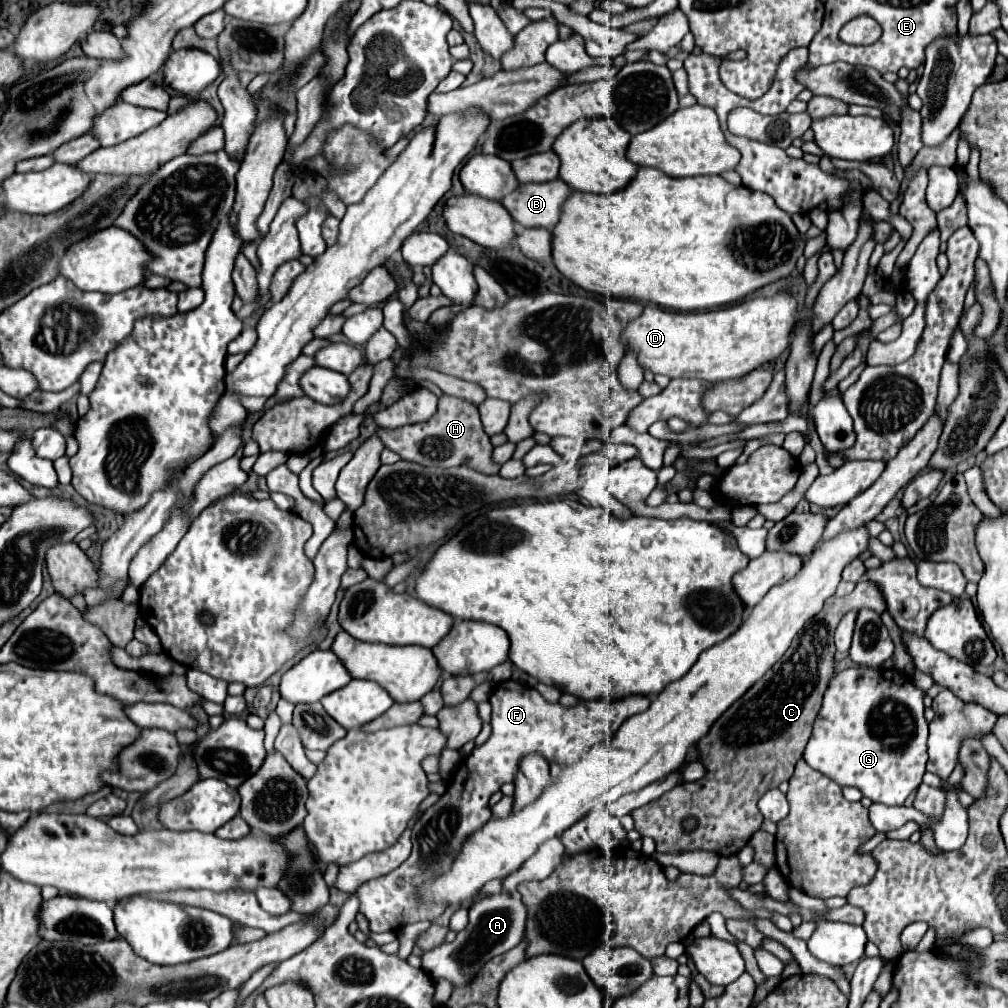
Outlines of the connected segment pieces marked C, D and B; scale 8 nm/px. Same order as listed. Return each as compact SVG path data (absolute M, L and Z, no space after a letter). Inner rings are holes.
M862 580L848 596L832 596L826 600L822 612L800 630L786 654L760 682L738 698L698 742L700 762L708 766L708 774L698 782L680 782L656 802L636 808L630 814L640 836L652 836L658 852L708 850L718 856L730 856L738 854L740 848L748 844L764 820L756 806L758 800L766 790L790 780L812 736L824 692L834 678L834 630L846 610L862 608L870 608L878 614L886 612L886 602L874 582ZM686 816L698 818L698 828L690 834L682 832L682 820Z
M786 292L772 298L746 298L734 306L706 312L672 312L646 306L642 316L624 324L628 350L638 352L642 368L668 378L700 378L708 382L734 380L776 360L790 344L798 302Z
M560 178L542 184L520 184L514 192L502 198L502 206L524 228L538 226L552 230L568 194L570 186L566 186Z

